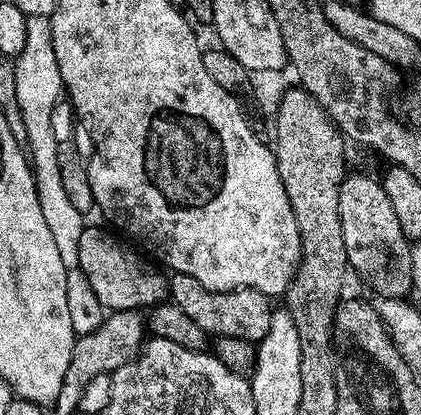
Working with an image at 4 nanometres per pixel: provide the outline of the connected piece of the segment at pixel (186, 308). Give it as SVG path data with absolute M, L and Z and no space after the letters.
M173 273L170 278L170 301L198 328L202 328L209 336L241 337L258 344L270 330L270 320L274 309L269 295L257 290L207 290L194 280L194 276Z

